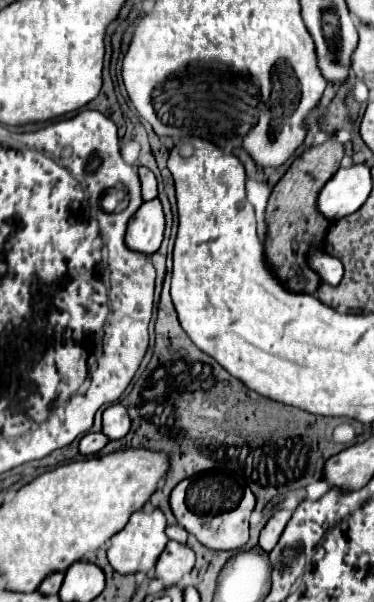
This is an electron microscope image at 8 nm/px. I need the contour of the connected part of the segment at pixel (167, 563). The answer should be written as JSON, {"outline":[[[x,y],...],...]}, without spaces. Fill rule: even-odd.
{"outline":[[[170,541],[164,549],[164,553],[160,555],[158,563],[156,563],[156,579],[162,579],[164,585],[178,585],[180,579],[190,573],[194,567],[194,551],[188,547],[188,545],[182,545],[182,543],[176,543],[176,541]]]}

